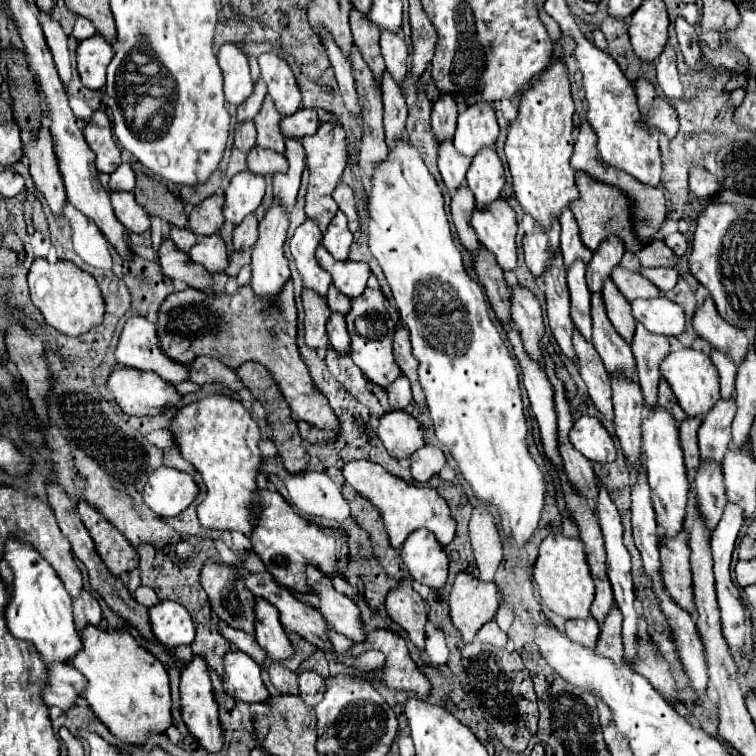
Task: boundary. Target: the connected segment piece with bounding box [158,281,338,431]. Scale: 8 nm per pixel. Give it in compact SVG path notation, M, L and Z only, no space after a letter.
M292 281L282 289L282 297L274 301L274 305L266 305L266 301L258 301L254 297L250 285L240 287L234 295L214 295L194 289L176 291L170 295L160 313L158 313L158 341L160 349L176 363L190 363L198 355L210 355L230 369L238 369L246 361L256 361L264 365L278 383L288 407L292 413L318 427L318 429L334 429L338 431L338 419L326 399L314 389L310 381L310 373L302 359L298 357L296 347L296 305L292 293Z

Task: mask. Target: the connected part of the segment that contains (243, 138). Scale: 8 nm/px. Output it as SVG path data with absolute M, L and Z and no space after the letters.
M248 121L246 125L236 125L234 147L242 153L250 153L256 147L256 127L252 121Z

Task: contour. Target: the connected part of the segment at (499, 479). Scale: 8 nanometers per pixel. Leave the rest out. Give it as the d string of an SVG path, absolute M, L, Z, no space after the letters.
M398 141L394 151L388 153L388 159L376 171L368 197L368 215L368 247L386 275L402 323L410 331L412 355L420 361L420 383L426 393L436 437L450 451L458 471L472 487L474 497L502 515L510 543L524 547L538 527L546 501L546 485L544 473L526 443L528 425L522 413L516 361L510 347L502 339L498 325L490 317L490 307L482 287L472 281L464 269L462 253L456 247L448 227L442 191L410 143Z

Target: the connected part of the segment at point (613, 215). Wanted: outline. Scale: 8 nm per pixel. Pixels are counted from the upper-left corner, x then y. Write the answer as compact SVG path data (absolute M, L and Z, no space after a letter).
M576 173L576 185L580 189L580 199L570 205L576 223L580 227L580 239L590 249L596 251L598 245L608 239L610 233L614 233L626 247L626 251L636 253L642 249L638 241L634 241L634 235L630 233L630 213L626 213L626 197L618 193L618 189L610 189L608 185L598 185L598 181L590 181L588 177L582 177L582 173Z

